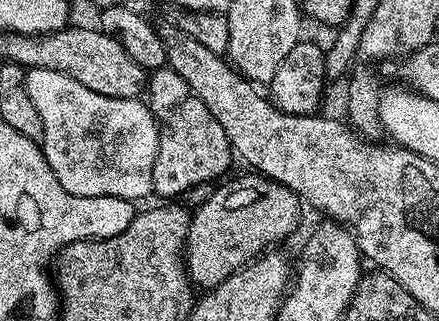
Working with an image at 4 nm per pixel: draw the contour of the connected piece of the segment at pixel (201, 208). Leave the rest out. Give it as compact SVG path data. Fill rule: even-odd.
M260 174L248 175L241 176L238 180L226 179L224 182L218 183L210 191L209 197L196 205L197 212L195 208L192 213L189 221L189 232L185 235L183 259L190 281L198 289L208 290L216 284L222 284L228 276L238 272L246 264L250 264L266 250L280 245L277 243L280 240L287 239L296 230L297 223L301 220L303 201L287 186L283 186L274 180L268 180L266 176Z

